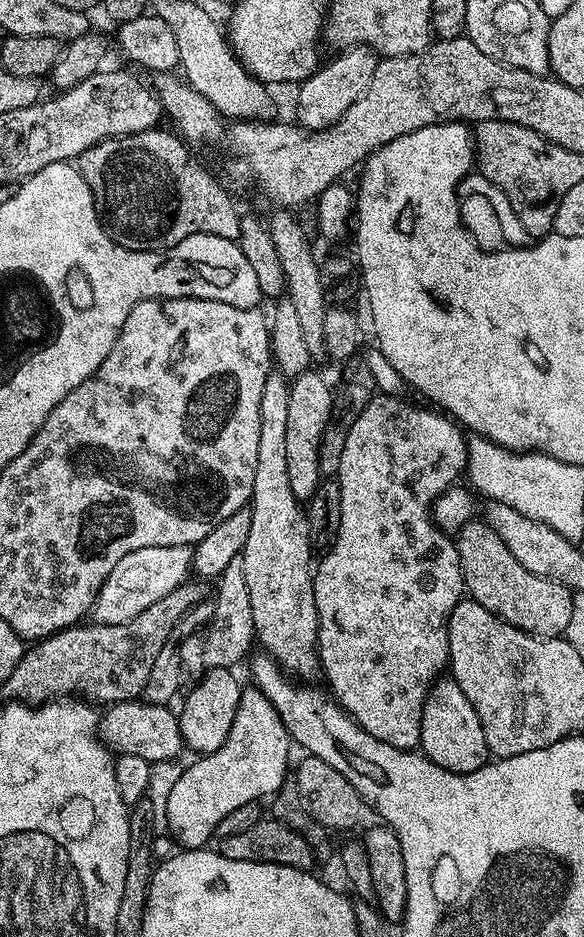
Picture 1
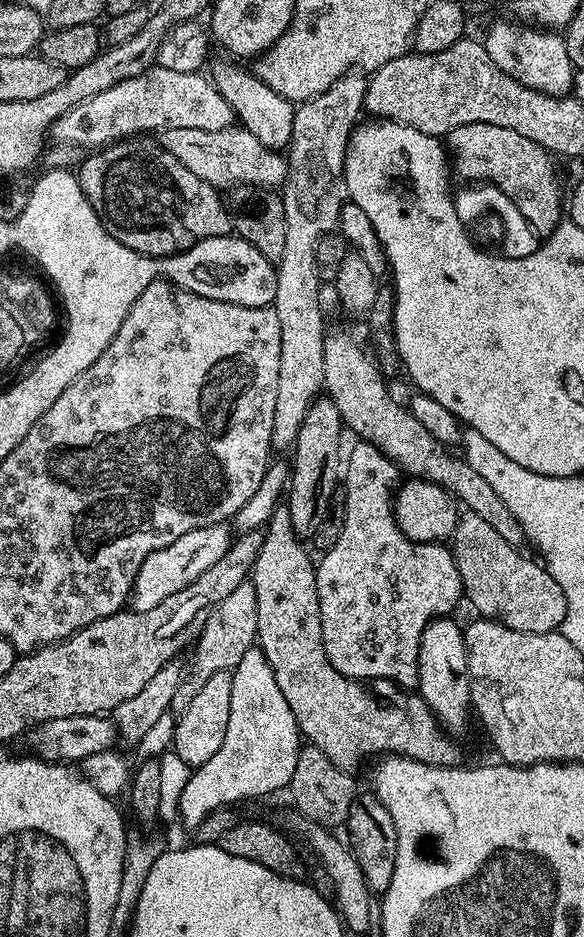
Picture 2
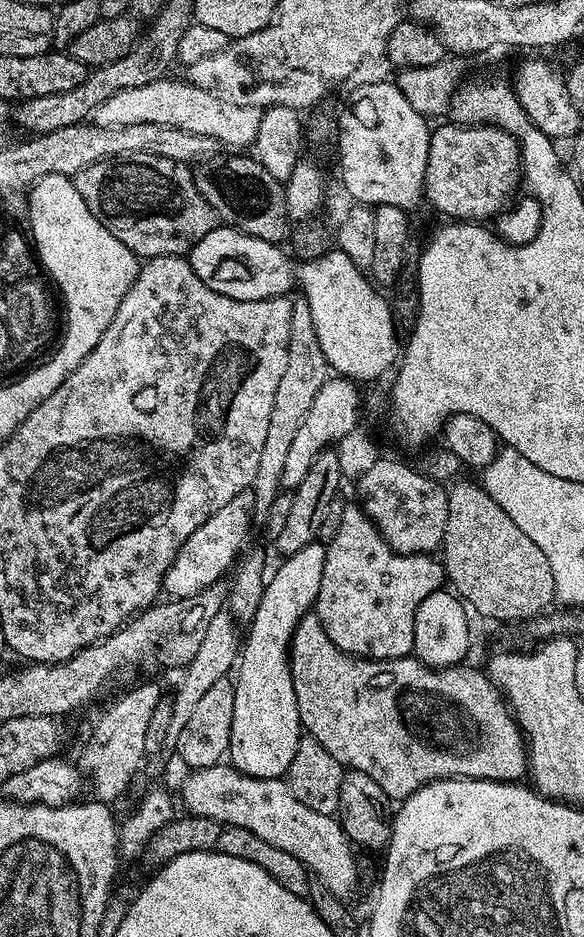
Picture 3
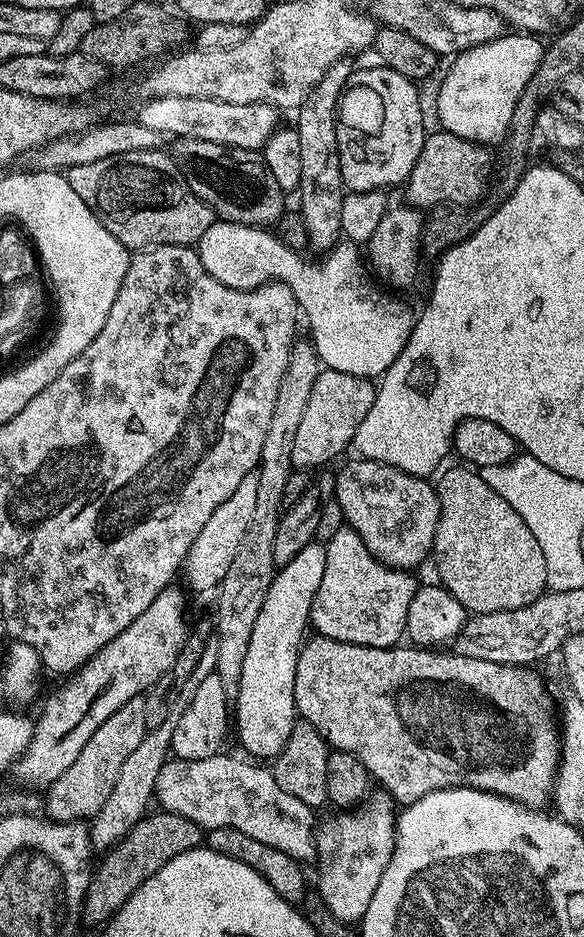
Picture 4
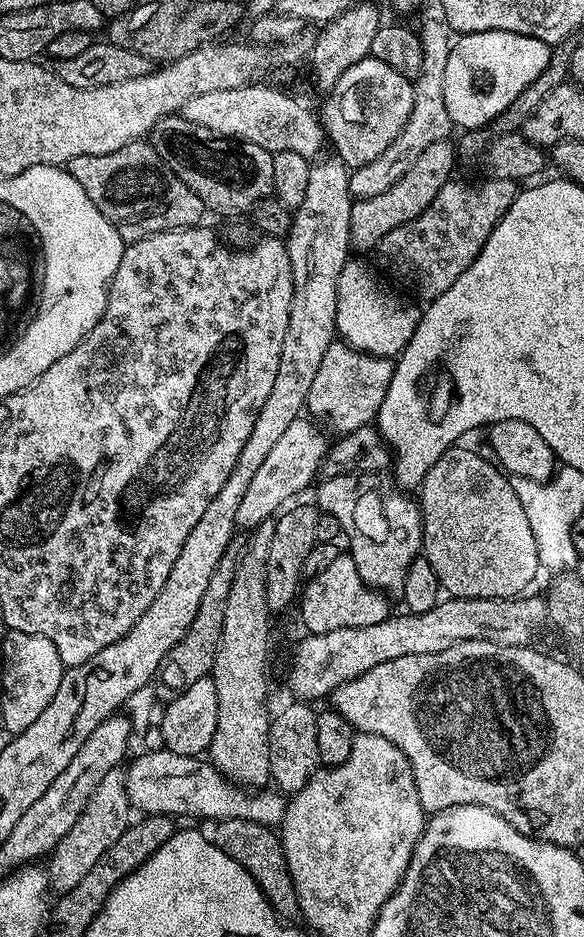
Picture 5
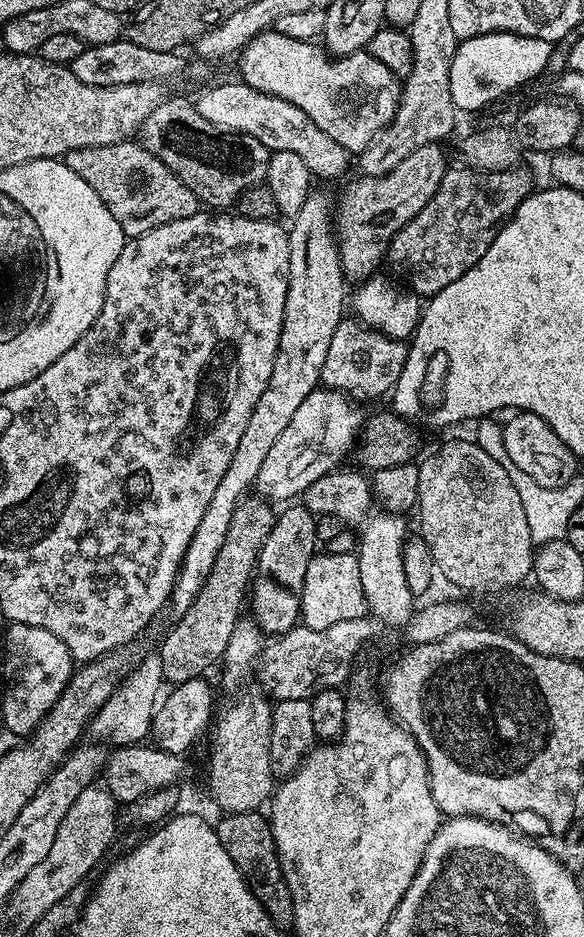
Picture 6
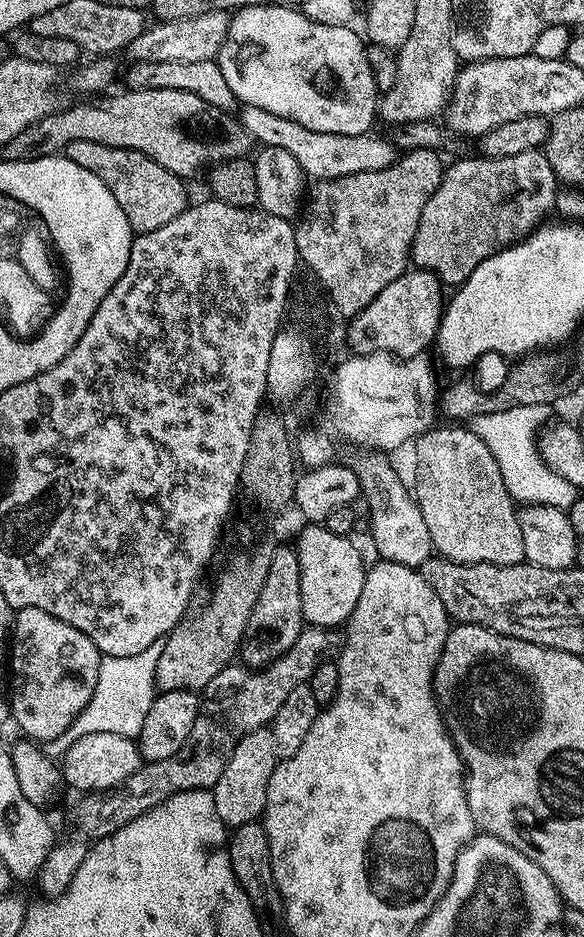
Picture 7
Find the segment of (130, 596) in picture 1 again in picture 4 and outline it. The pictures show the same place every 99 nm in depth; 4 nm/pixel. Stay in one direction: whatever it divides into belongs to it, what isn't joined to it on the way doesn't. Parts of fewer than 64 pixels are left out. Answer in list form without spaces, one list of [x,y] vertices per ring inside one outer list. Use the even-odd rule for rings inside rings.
[[[256,472],[246,474],[242,482],[238,482],[238,490],[210,514],[210,519],[206,521],[206,526],[202,526],[202,534],[193,542],[192,549],[188,551],[186,561],[186,573],[192,582],[193,588],[198,592],[208,592],[219,589],[220,583],[226,576],[226,570],[233,561],[234,554],[237,553],[238,546],[242,543],[243,535],[246,534],[250,526],[251,518],[254,517],[255,502],[258,497],[259,478]]]

